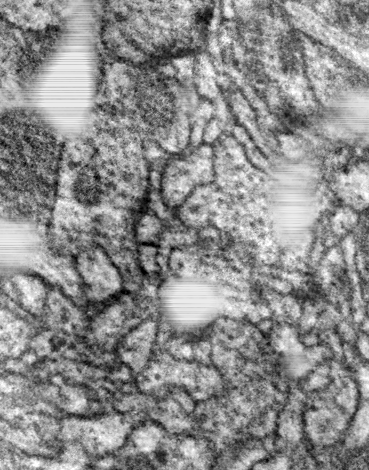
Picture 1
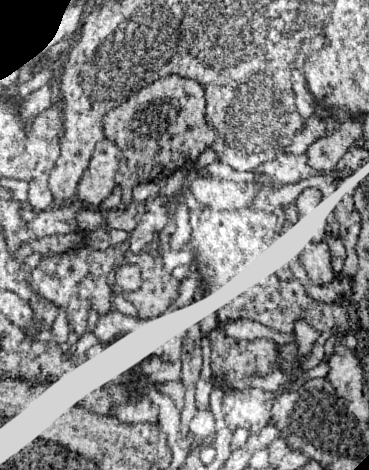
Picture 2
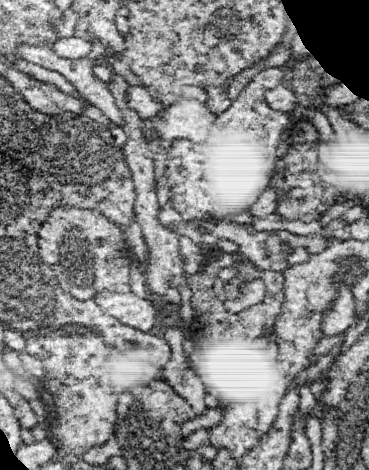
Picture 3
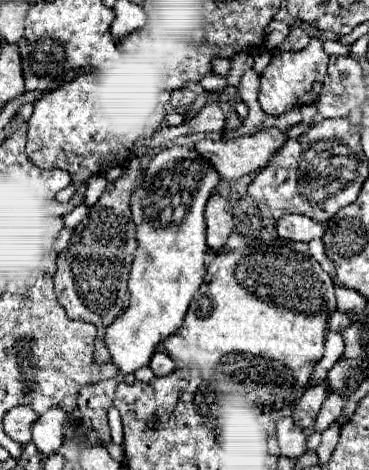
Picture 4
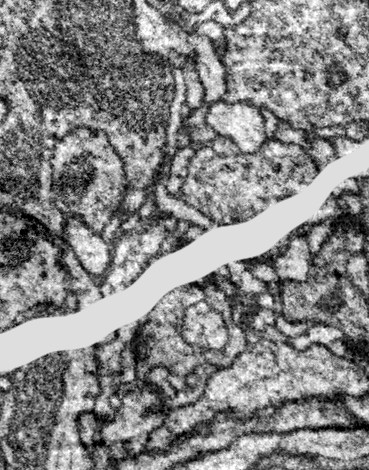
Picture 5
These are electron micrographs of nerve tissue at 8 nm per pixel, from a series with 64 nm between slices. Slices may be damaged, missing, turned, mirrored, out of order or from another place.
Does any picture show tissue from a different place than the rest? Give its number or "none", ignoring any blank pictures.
4

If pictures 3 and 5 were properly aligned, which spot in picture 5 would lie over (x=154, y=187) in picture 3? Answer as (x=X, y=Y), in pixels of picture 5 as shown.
(x=180, y=163)

